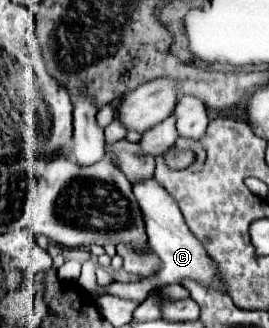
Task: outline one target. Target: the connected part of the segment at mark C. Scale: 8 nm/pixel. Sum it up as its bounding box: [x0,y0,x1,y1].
[77,178,226,302]

